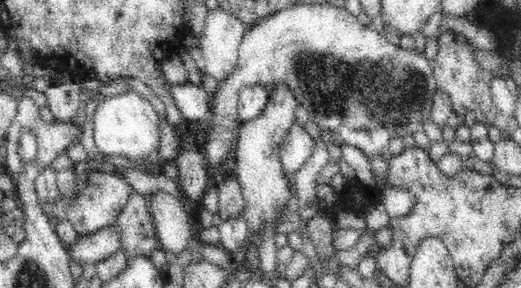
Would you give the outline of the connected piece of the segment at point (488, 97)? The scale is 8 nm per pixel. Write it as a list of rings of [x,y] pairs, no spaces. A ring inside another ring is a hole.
[[[447,30],[437,38],[438,53],[435,59],[430,61],[430,66],[436,81],[436,89],[450,95],[454,113],[465,115],[473,113],[477,122],[487,127],[493,126],[499,115],[497,106],[494,104],[490,85],[493,76],[483,72],[481,66],[475,62],[475,58],[469,52],[469,44],[465,36],[461,36],[455,30]]]

